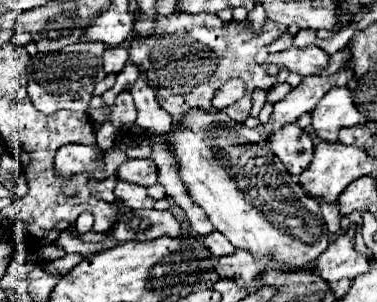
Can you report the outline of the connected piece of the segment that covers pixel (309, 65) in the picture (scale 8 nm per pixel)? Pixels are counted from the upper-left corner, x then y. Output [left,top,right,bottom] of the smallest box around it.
[263,44,329,76]

